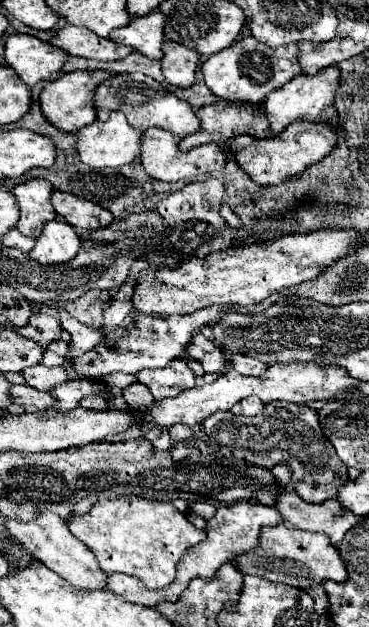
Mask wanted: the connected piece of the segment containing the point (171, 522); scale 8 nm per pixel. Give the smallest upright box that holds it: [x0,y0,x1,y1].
[66,497,204,589]

